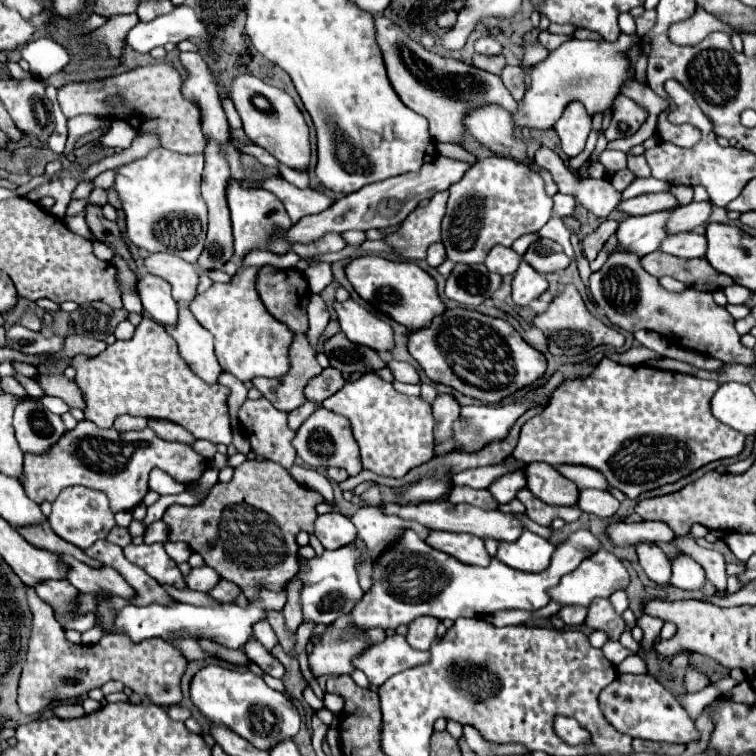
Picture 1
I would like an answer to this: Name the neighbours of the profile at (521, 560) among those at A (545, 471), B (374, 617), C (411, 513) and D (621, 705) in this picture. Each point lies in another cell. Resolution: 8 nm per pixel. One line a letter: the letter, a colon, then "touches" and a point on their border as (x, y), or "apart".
A: apart
B: touches (526, 571)
C: touches (516, 537)
D: apart

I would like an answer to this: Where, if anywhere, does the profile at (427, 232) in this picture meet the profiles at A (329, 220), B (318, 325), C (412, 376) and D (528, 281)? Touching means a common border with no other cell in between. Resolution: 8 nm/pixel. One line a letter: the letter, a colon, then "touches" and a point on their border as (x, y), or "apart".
A: touches (437, 192)
B: apart
C: apart
D: apart

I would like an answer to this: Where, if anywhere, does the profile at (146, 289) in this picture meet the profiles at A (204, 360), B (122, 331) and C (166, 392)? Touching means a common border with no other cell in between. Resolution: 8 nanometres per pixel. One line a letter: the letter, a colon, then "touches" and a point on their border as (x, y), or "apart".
A: touches (177, 318)
B: apart
C: touches (155, 320)

